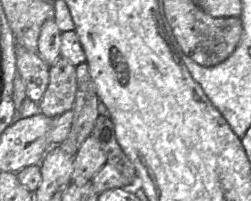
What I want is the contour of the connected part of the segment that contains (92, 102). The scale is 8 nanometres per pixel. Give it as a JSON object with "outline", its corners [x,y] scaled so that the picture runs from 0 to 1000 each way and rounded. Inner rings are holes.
{"outline":[[[343,303],[303,328],[303,368],[307,458],[287,542],[287,632],[267,692],[235,716],[251,751],[287,776],[299,776],[339,692],[363,672],[394,577],[394,488]]]}

